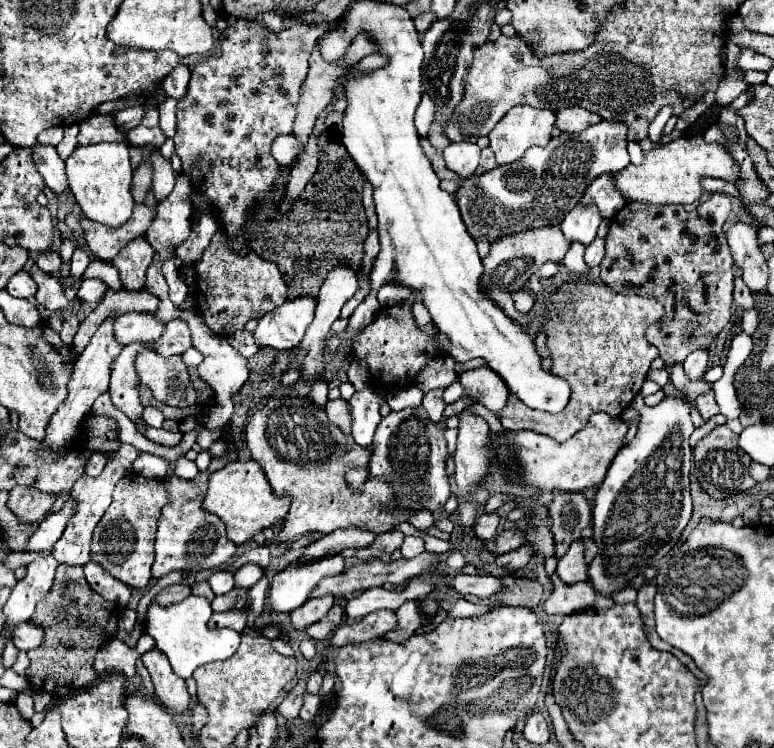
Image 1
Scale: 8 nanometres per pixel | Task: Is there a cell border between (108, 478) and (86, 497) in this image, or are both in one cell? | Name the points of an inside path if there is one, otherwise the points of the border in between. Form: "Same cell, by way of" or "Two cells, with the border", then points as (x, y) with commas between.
Same cell, by way of (97, 487)

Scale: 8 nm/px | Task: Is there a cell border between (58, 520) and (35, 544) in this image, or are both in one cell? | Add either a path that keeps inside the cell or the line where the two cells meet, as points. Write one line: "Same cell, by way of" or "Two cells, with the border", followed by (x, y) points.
Same cell, by way of (48, 534)

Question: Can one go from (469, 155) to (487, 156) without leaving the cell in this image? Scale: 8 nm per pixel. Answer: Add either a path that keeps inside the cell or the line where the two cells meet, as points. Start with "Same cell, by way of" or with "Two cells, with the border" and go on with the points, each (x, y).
Two cells, with the border (475, 176), (477, 168), (480, 164), (480, 155), (482, 150)

